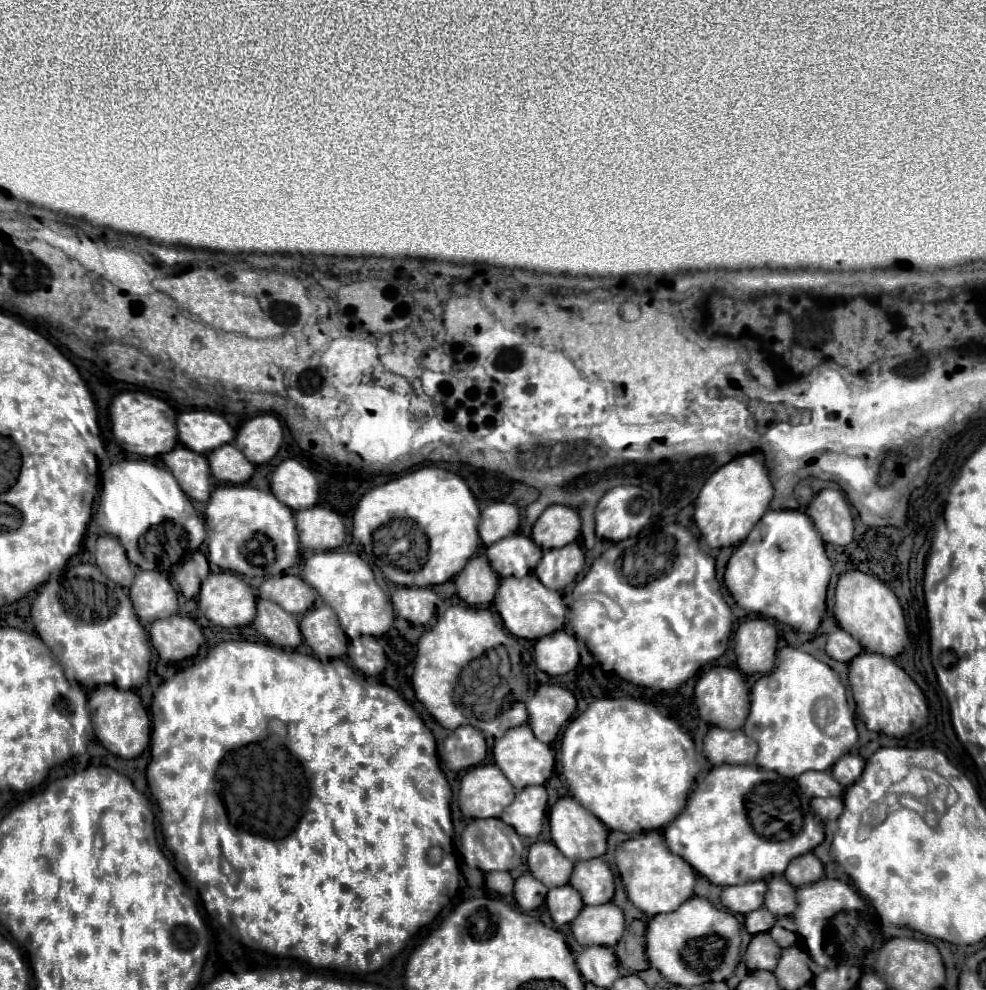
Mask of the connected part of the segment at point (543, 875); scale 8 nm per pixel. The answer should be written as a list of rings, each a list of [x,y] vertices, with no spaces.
[[[537,841],[529,847],[527,865],[533,877],[547,887],[561,887],[569,883],[573,861],[569,861],[551,841]]]

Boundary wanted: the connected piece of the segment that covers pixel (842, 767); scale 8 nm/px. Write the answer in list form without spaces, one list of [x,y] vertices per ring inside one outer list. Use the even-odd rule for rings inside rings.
[[[845,753],[845,757],[841,757],[833,767],[831,767],[831,775],[843,785],[851,785],[859,779],[859,775],[863,773],[865,767],[865,759],[861,755],[855,753]]]

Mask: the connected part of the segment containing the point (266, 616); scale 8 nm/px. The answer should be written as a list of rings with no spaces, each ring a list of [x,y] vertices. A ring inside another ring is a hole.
[[[259,599],[257,601],[257,617],[253,621],[253,627],[269,639],[277,647],[299,647],[301,645],[301,631],[297,627],[295,615],[281,609],[277,603]]]

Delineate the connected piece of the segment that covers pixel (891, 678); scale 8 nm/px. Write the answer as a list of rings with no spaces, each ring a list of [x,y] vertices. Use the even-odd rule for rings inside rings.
[[[863,651],[849,665],[849,683],[857,703],[857,713],[869,731],[879,731],[899,739],[907,735],[911,727],[925,725],[927,717],[921,717],[921,713],[927,713],[927,703],[921,701],[921,697],[925,697],[923,691],[889,657]]]

